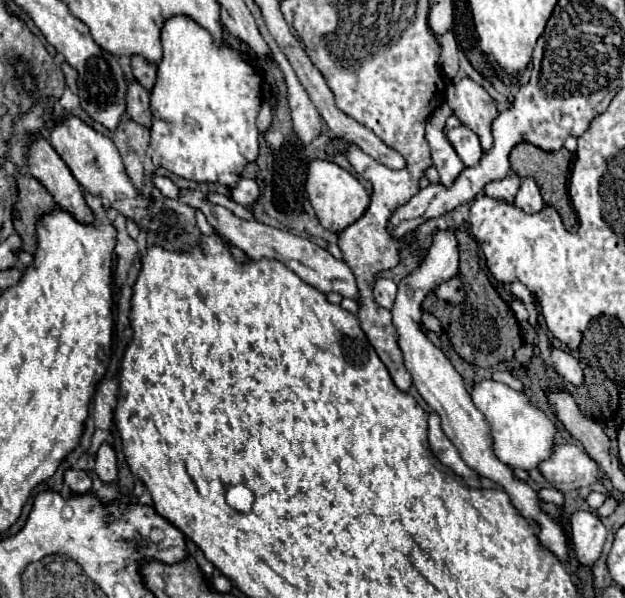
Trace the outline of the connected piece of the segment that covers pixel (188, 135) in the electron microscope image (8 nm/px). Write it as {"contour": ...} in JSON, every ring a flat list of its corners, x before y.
{"contour":[[172,17,164,23,162,27,162,47,164,47,164,57,162,63,158,65,158,81,152,89,152,97,150,97,150,107,152,107,152,139,150,139,150,147,152,147,152,161,156,167,164,167,184,179,192,179,196,183,220,183,220,185,230,185,230,189,238,183,244,167,248,163,252,163,258,155,258,127,256,127,256,117,260,111,260,103,262,103,262,77,246,63,240,59,240,55,230,49,226,43,214,43,212,35,200,27,196,21,192,21,190,17]]}

